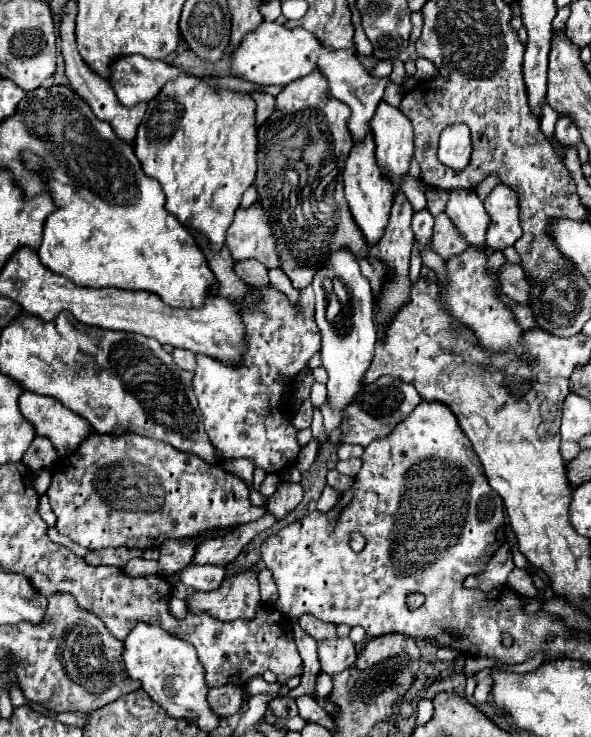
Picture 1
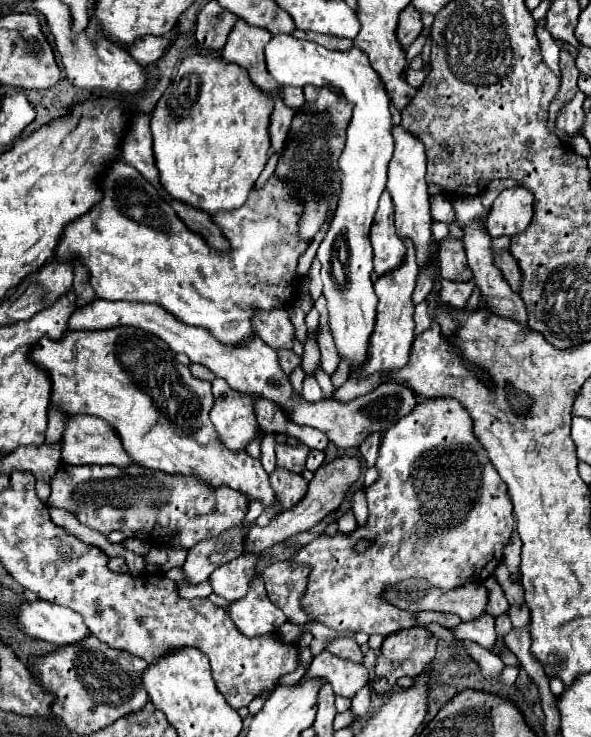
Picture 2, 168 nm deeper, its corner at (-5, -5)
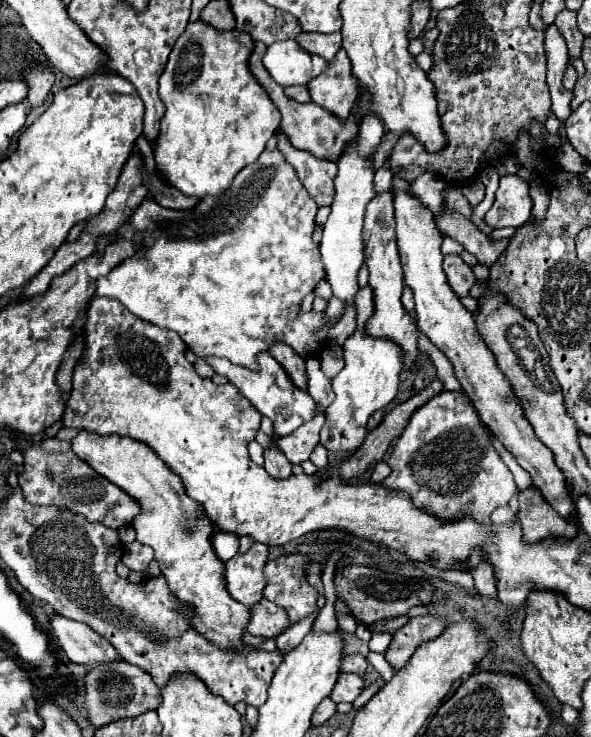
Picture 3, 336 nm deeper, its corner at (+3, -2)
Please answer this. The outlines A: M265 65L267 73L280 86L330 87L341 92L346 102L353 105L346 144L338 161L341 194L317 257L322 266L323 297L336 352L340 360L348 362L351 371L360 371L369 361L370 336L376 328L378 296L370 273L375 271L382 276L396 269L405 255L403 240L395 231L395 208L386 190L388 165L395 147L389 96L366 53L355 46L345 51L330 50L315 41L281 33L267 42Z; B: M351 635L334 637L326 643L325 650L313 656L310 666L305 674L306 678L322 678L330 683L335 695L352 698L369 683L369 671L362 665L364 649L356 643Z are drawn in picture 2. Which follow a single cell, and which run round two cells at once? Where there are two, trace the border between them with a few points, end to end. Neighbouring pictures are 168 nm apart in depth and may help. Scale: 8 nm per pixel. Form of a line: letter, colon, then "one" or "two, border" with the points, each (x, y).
A: two, border (385, 188), (378, 199), (368, 234), (372, 249), (373, 270)
B: two, border (325, 650), (329, 650), (342, 658), (350, 658), (361, 664)

